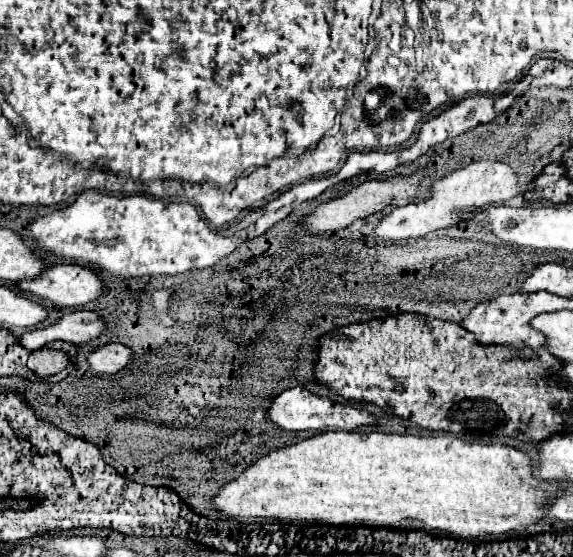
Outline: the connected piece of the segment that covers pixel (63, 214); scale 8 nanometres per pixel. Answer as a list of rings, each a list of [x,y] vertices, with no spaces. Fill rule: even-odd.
[[[472,96],[462,100],[460,104],[448,108],[436,118],[430,118],[424,122],[418,142],[410,148],[398,150],[398,152],[354,152],[348,156],[344,166],[350,166],[340,170],[338,174],[330,174],[326,178],[314,178],[306,180],[286,192],[282,192],[276,200],[264,204],[260,210],[252,210],[246,214],[246,218],[238,224],[232,224],[224,230],[210,230],[210,226],[200,218],[198,210],[188,202],[162,202],[150,196],[108,196],[100,194],[96,190],[84,190],[78,200],[62,210],[54,210],[52,214],[38,218],[34,224],[30,224],[32,238],[36,242],[36,248],[46,248],[56,256],[64,258],[82,258],[82,262],[88,262],[92,268],[108,270],[114,276],[122,278],[134,278],[134,276],[172,276],[180,274],[192,268],[208,268],[214,266],[218,260],[232,254],[242,242],[252,240],[266,230],[270,230],[276,222],[284,220],[298,204],[306,200],[314,200],[320,190],[334,186],[336,182],[342,182],[344,176],[352,178],[364,172],[386,172],[394,170],[400,164],[412,162],[418,156],[422,156],[430,146],[440,144],[448,138],[454,138],[467,132],[478,124],[492,122],[498,112],[494,110],[494,96]],[[458,112],[470,112],[472,116],[468,120],[456,118]]]

